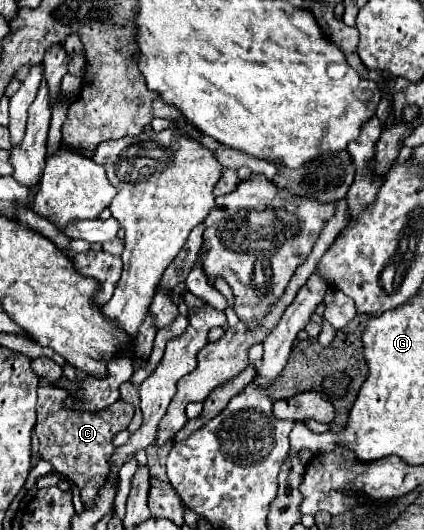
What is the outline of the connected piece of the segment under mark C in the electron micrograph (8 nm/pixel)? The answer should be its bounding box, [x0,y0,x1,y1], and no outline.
[35,384,133,510]

